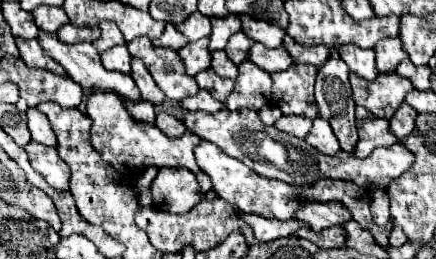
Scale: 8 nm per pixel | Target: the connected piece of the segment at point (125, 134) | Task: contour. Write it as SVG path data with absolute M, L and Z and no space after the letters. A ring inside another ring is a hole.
M93 93L87 99L87 115L93 119L91 145L99 151L103 161L109 163L115 171L119 171L119 173L133 173L135 171L137 173L137 171L143 171L151 165L157 165L157 167L187 167L197 175L201 195L213 191L211 179L195 163L193 151L201 143L199 135L187 131L183 137L171 139L171 137L163 135L155 125L133 121L131 115L127 113L123 101L119 101L119 97L115 97L115 93Z

